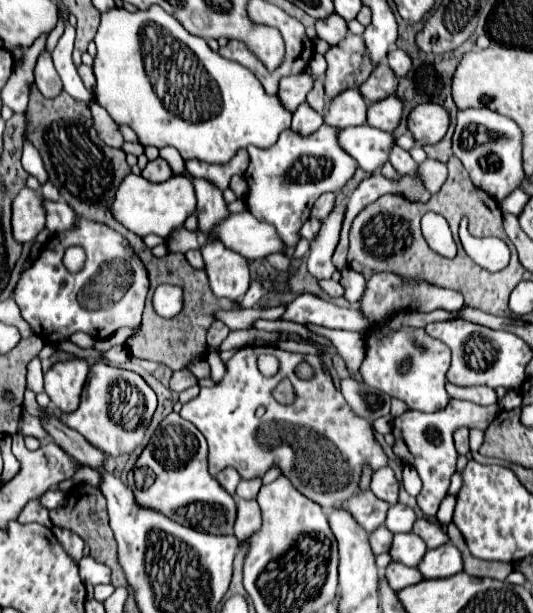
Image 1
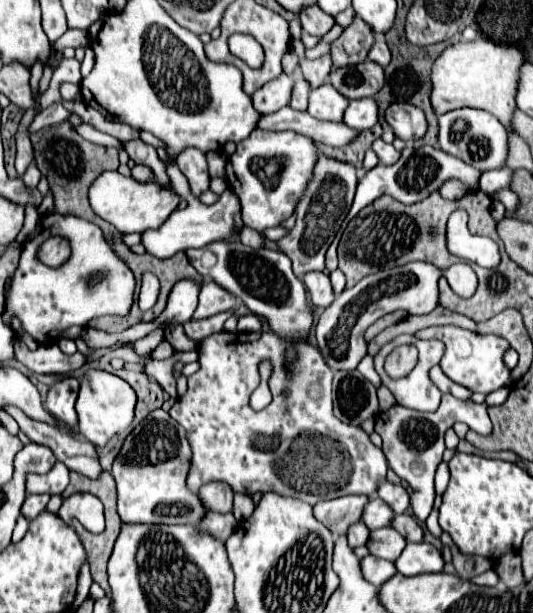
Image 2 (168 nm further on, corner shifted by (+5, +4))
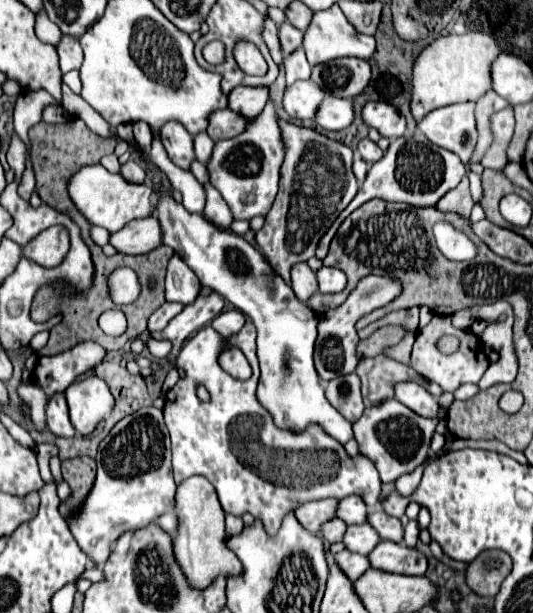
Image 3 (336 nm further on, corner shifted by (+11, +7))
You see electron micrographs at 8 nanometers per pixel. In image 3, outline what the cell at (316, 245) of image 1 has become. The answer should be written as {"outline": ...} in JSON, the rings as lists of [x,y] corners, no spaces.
{"outline":[[[278,117],[284,143],[284,163],[280,169],[280,191],[272,209],[266,215],[264,227],[256,233],[256,247],[266,257],[276,275],[286,283],[290,267],[298,261],[308,261],[316,253],[320,237],[328,225],[344,211],[358,191],[352,173],[352,149],[340,141],[328,139],[316,129],[288,123]]]}

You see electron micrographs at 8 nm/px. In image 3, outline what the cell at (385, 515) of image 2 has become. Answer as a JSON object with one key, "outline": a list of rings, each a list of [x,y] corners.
{"outline":[[[350,495],[350,497],[344,497],[338,501],[336,517],[342,519],[344,523],[348,523],[348,525],[364,523],[366,515],[368,515],[368,509],[366,509],[364,501],[360,501],[358,495]]]}

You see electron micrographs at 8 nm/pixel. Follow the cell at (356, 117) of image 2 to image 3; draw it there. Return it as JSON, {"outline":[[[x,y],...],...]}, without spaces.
{"outline":[[[324,97],[320,103],[314,121],[328,131],[340,131],[348,127],[354,119],[352,101],[350,99],[338,99],[338,97]]]}

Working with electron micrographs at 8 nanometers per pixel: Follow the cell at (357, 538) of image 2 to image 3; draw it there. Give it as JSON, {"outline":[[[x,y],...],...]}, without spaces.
{"outline":[[[334,517],[334,519],[326,521],[326,523],[320,527],[320,537],[322,537],[324,541],[328,541],[328,543],[336,543],[336,541],[342,541],[344,529],[346,529],[344,521],[340,521],[340,519]]]}

